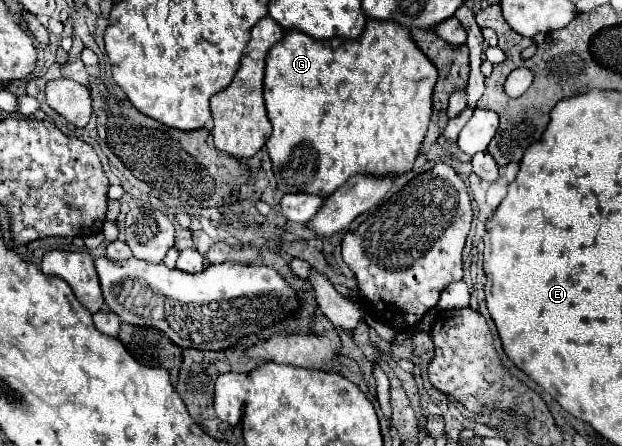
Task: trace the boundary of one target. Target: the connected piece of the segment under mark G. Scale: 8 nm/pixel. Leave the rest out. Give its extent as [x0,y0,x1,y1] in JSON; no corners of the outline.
[264,21,438,199]

